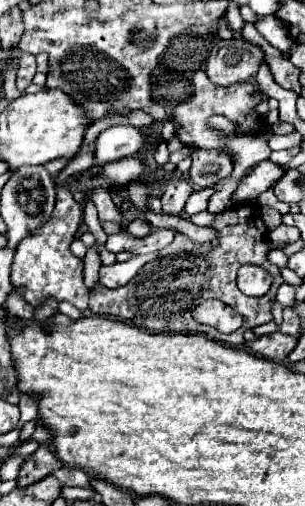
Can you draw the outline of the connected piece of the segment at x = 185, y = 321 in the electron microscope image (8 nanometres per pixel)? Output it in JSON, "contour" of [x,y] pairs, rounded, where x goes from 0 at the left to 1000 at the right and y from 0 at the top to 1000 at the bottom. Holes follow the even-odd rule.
{"contour":[[[800,397],[780,409],[761,405],[734,413],[689,441],[689,449],[708,453],[715,464],[682,480],[636,480],[610,464],[577,460],[577,472],[538,496],[518,500],[518,512],[459,532],[459,559],[420,559],[387,571],[348,571],[334,563],[315,567],[315,575],[295,579],[295,615],[407,630],[413,638],[479,650],[492,658],[669,658],[682,670],[715,678],[741,678],[761,686],[800,682],[807,650],[898,630],[885,599],[905,591],[905,575],[931,559],[918,532],[879,516],[879,453],[859,437],[852,417],[859,409],[846,397]],[[800,520],[833,520],[866,532],[885,532],[898,563],[866,587],[793,583],[793,575],[774,567],[774,536]],[[669,591],[721,591],[748,607],[780,615],[800,630],[793,646],[754,662],[734,662],[695,646],[643,638],[630,630],[630,615]]]}

